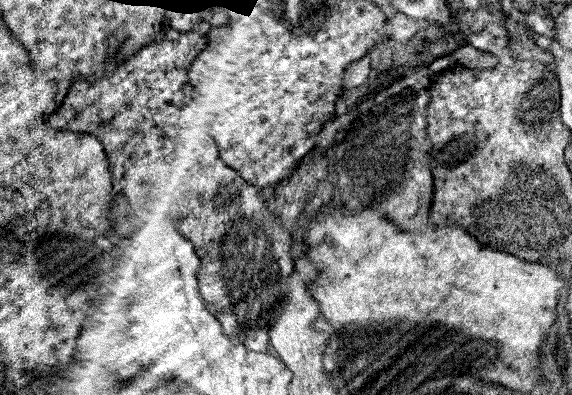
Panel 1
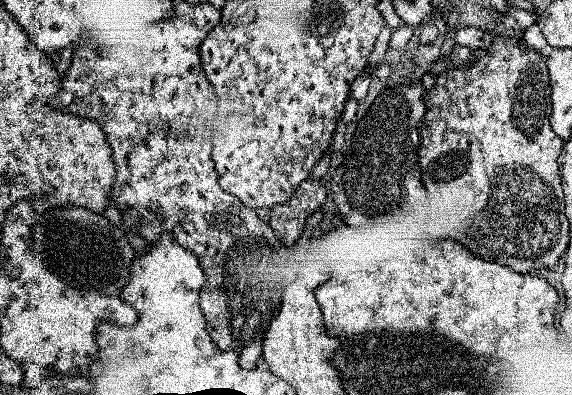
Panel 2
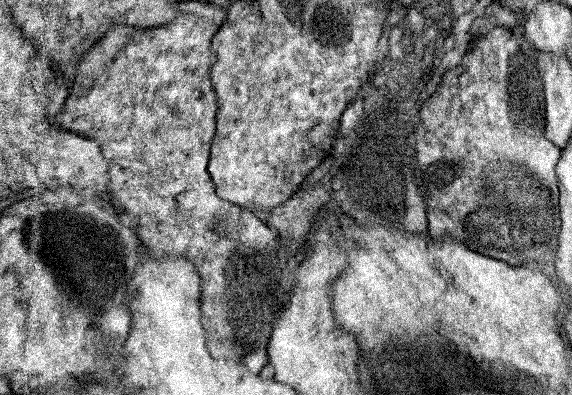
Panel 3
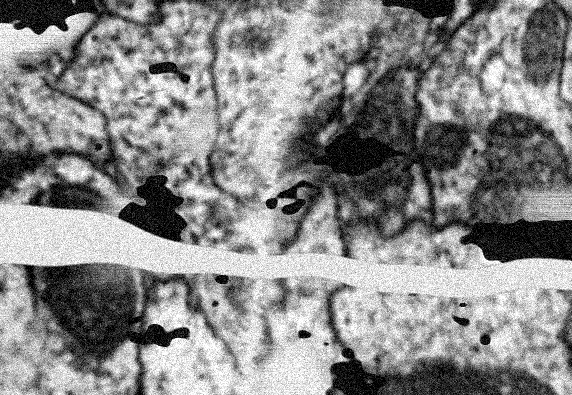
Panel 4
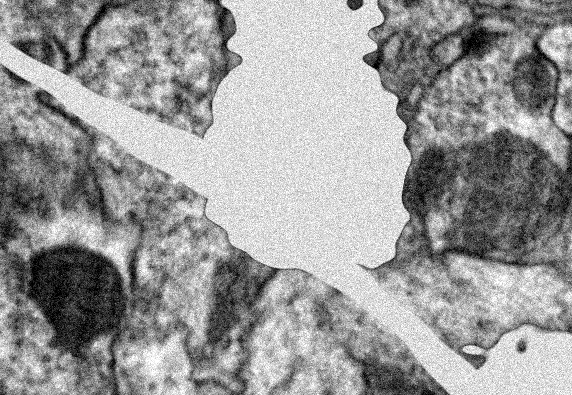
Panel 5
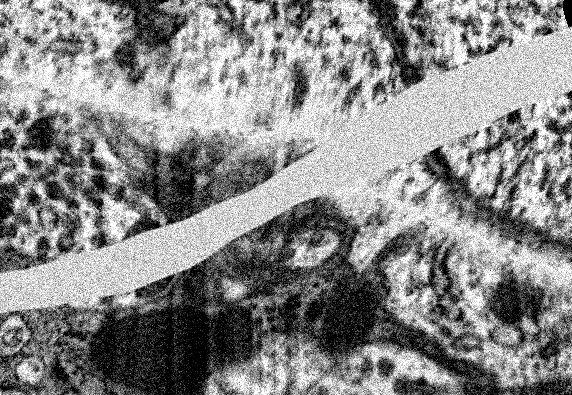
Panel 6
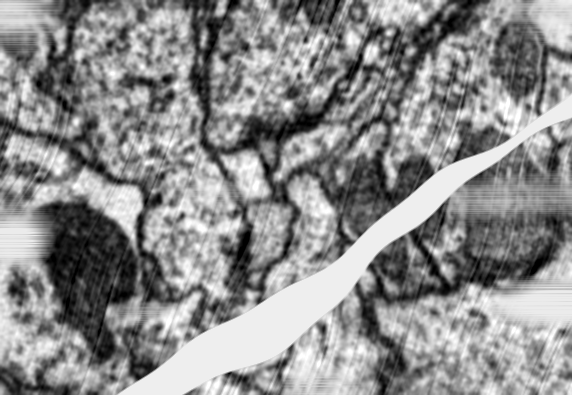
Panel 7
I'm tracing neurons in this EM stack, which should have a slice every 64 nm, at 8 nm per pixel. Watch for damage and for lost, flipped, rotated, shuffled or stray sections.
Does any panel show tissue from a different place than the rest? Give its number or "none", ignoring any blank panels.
6

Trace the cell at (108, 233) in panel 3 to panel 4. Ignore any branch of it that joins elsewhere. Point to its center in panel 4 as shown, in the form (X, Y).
(66, 297)

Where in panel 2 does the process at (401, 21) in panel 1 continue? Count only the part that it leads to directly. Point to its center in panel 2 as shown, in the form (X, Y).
(403, 35)

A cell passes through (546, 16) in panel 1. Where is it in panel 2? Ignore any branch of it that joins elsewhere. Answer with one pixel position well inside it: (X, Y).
(524, 17)

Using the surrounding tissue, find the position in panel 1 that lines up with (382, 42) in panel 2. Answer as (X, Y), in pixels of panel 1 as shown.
(383, 36)

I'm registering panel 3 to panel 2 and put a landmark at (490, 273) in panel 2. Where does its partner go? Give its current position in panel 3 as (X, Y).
(487, 268)

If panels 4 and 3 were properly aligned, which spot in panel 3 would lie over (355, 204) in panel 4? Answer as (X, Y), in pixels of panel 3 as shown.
(356, 225)

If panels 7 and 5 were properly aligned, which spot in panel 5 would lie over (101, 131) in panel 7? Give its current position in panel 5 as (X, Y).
(100, 151)

